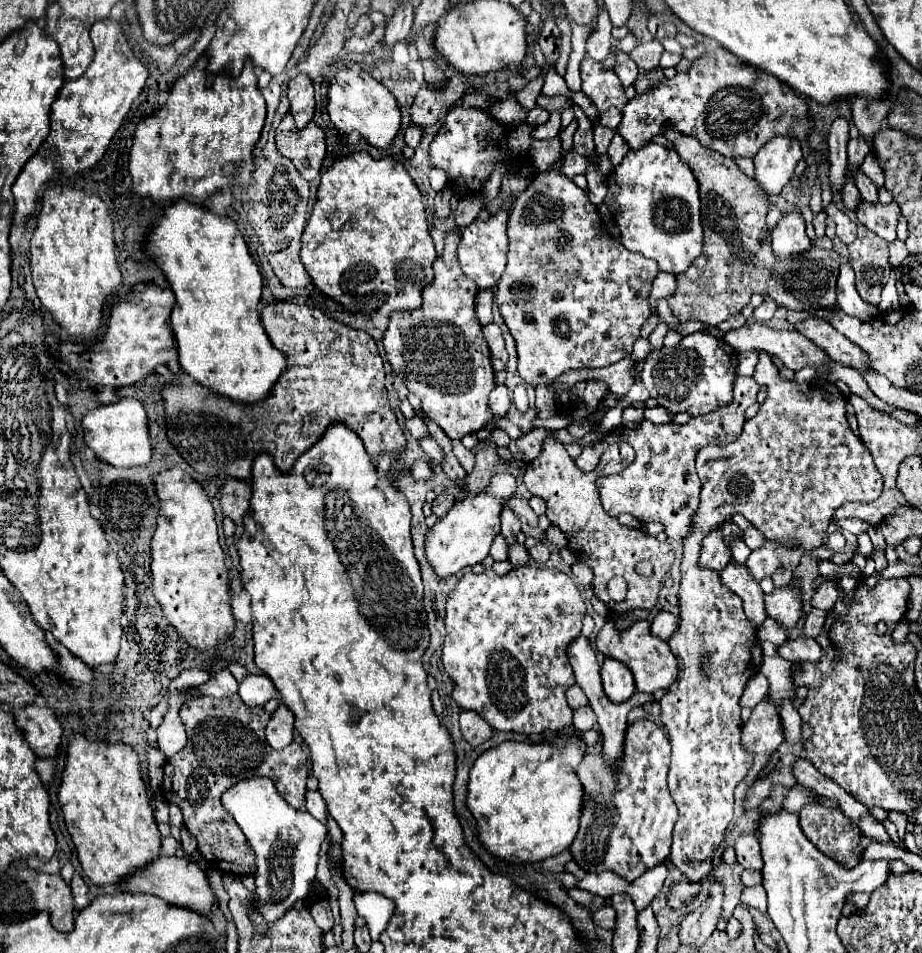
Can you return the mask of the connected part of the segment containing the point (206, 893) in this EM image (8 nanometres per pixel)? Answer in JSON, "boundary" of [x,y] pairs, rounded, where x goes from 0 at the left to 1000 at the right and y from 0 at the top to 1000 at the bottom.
{"boundary":[[[174,898],[154,915],[148,915],[145,919],[141,919],[137,928],[132,928],[132,932],[139,936],[156,936],[156,938],[171,940],[189,951],[206,953],[208,957],[215,957],[217,961],[223,961],[223,963],[230,961],[230,951],[236,944],[228,930],[228,917],[217,907],[206,905],[204,900],[193,900],[193,898],[184,898],[184,900]]]}

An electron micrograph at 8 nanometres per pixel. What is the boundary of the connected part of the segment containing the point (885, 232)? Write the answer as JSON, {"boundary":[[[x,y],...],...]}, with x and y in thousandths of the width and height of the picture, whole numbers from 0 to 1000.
{"boundary":[[[935,212],[931,216],[928,229],[937,237],[941,237],[946,243],[950,243],[954,250],[967,254],[967,252],[972,252],[974,225],[976,225],[974,214],[939,214],[939,212]]]}

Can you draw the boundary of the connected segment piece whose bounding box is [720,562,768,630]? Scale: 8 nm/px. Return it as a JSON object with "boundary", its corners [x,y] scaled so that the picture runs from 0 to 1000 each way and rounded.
{"boundary":[[[792,590],[781,600],[781,609],[783,609],[785,617],[792,617],[794,621],[798,621],[805,627],[807,642],[809,642],[813,655],[822,661],[829,655],[829,651],[833,648],[831,638],[829,638],[829,621],[822,615],[822,611],[816,609],[811,604],[809,596],[798,592],[798,590]]]}

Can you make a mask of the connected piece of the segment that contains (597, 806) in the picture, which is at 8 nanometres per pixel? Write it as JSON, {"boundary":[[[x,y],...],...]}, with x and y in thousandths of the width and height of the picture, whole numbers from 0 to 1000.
{"boundary":[[[692,756],[688,760],[681,760],[677,795],[666,808],[662,808],[653,795],[653,781],[636,785],[636,793],[631,802],[625,806],[625,812],[636,829],[636,839],[633,839],[627,877],[618,888],[623,902],[633,913],[642,913],[642,915],[664,913],[679,923],[688,923],[696,919],[701,913],[714,909],[720,900],[725,900],[729,869],[735,860],[735,850],[722,823],[725,808],[727,808],[727,779],[720,766],[705,756]]]}

